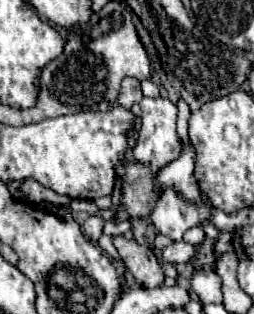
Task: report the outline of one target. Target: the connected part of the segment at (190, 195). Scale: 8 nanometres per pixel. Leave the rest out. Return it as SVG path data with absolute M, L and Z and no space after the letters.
M190 142L182 146L182 154L178 160L170 162L158 172L158 184L172 186L182 200L198 206L200 188L194 178L194 150L190 148Z

